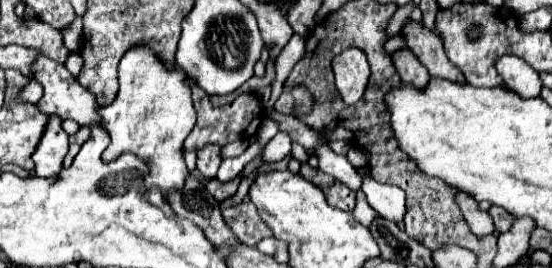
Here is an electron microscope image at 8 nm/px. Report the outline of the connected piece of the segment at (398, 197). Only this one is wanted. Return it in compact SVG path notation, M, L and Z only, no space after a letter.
M371 176L363 178L362 191L374 211L390 221L400 221L404 217L404 191L392 185L380 185Z

